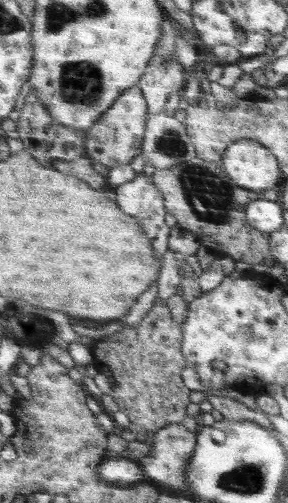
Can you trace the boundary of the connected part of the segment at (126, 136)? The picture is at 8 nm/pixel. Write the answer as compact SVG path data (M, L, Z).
M141 86L127 90L105 115L90 129L87 140L87 155L110 169L124 166L143 153L147 137L150 107Z

